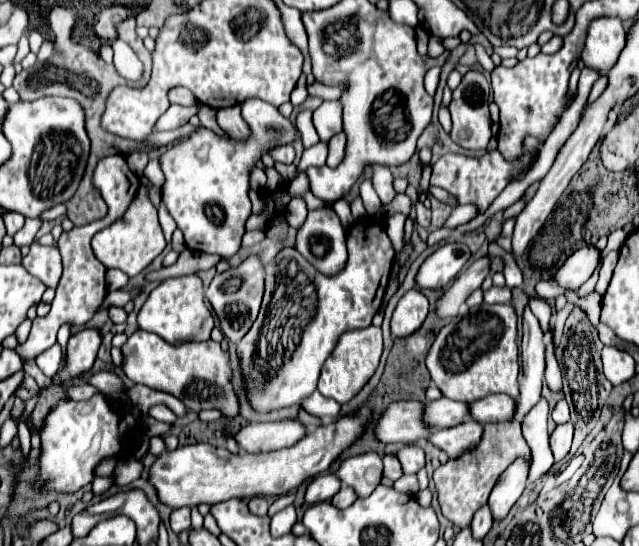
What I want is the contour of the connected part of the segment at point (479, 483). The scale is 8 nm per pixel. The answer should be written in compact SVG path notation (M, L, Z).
M517 420L488 423L483 428L485 428L485 436L483 436L481 444L475 450L465 452L463 456L459 456L455 460L449 460L447 464L439 466L433 472L433 480L435 480L435 486L437 486L437 496L439 496L441 512L457 528L467 528L471 524L473 514L481 506L487 504L487 496L489 496L491 488L497 482L497 476L513 460L517 460L517 458L531 460L531 450L529 450L527 442L521 436L521 428L519 428Z

